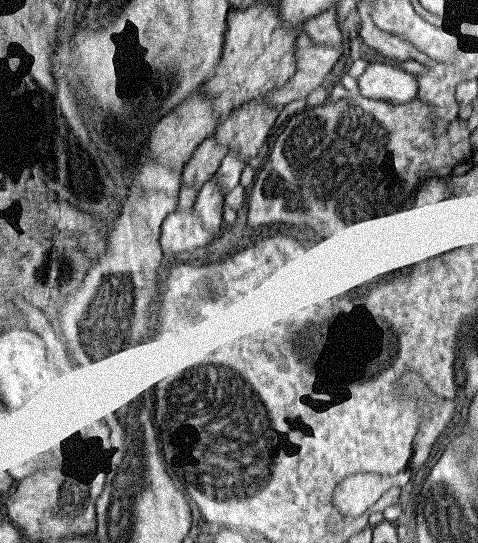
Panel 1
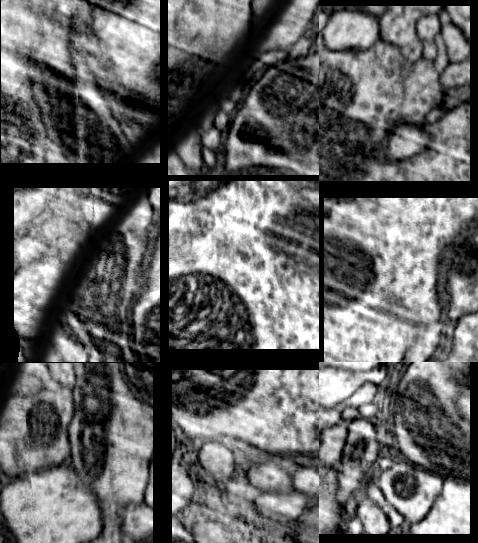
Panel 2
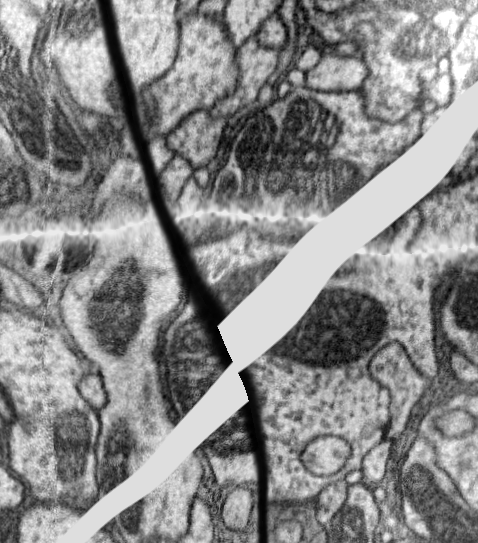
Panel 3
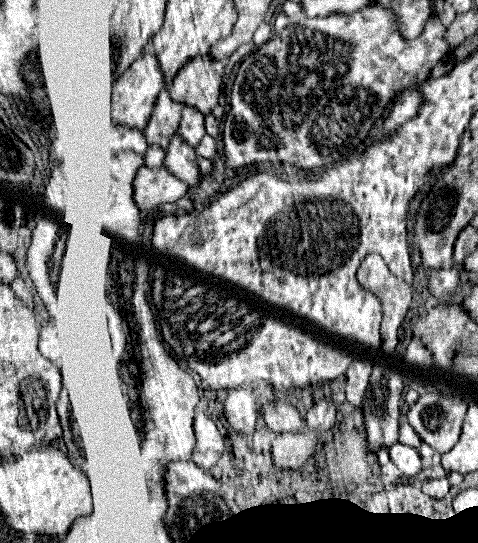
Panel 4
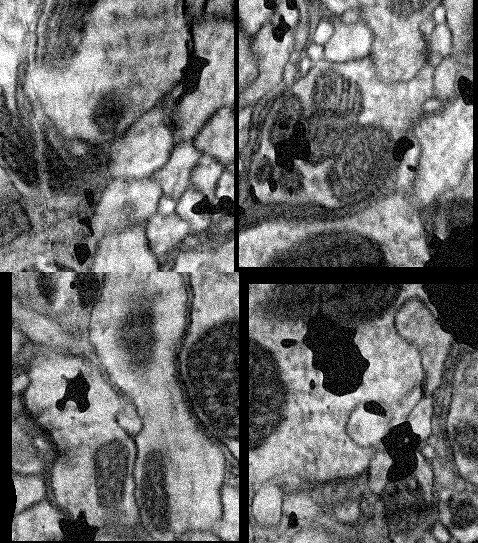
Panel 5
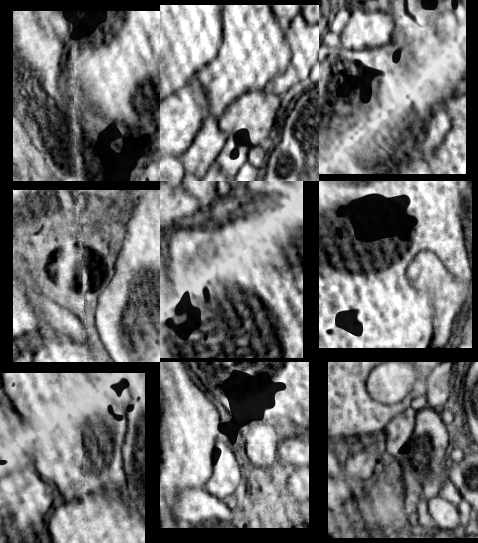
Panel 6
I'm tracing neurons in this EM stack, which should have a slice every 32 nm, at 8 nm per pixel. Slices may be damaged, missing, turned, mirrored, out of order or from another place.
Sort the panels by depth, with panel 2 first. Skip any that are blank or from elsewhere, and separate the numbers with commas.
2, 1, 4, 6, 3, 5

